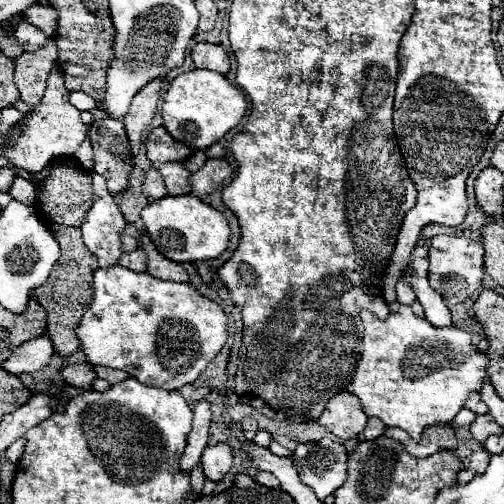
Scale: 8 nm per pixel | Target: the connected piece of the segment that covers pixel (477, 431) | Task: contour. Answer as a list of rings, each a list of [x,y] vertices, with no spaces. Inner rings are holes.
[[[481,414],[477,416],[477,420],[471,424],[471,434],[477,442],[485,442],[487,436],[491,434],[499,434],[503,428],[493,420],[491,414]]]

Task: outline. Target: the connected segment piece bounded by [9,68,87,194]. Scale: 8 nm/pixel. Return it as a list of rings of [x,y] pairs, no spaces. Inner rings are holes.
[[[53,68],[51,74],[47,77],[43,100],[39,104],[39,108],[35,108],[31,118],[27,120],[27,128],[25,128],[23,136],[15,142],[13,150],[9,152],[9,162],[15,168],[25,168],[27,172],[35,172],[35,174],[31,174],[31,182],[37,188],[37,194],[39,194],[41,180],[45,180],[53,170],[53,166],[49,164],[51,158],[65,156],[65,154],[75,154],[75,150],[85,140],[85,136],[87,136],[87,126],[81,122],[81,116],[79,116],[77,108],[71,106],[71,102],[69,102],[69,92],[63,84],[63,74],[57,68]]]

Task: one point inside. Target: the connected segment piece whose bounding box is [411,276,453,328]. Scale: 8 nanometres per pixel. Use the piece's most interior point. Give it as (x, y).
(436, 312)

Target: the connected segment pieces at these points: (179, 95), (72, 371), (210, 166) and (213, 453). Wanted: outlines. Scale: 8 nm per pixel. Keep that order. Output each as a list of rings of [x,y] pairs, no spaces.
[[[189,70],[175,76],[169,82],[165,100],[161,104],[161,114],[165,120],[165,130],[179,142],[193,150],[205,150],[233,130],[247,110],[245,94],[233,86],[223,74],[213,70]]]
[[[87,362],[61,368],[61,376],[67,380],[67,384],[71,384],[75,388],[87,388],[97,378],[95,372],[93,372],[93,366],[87,364]]]
[[[213,158],[203,164],[199,172],[191,176],[191,194],[197,198],[203,198],[211,194],[225,178],[231,176],[231,166],[223,158]]]
[[[217,442],[217,444],[209,444],[203,450],[201,456],[201,464],[203,464],[203,472],[209,480],[219,482],[233,466],[233,454],[231,454],[231,446]]]

